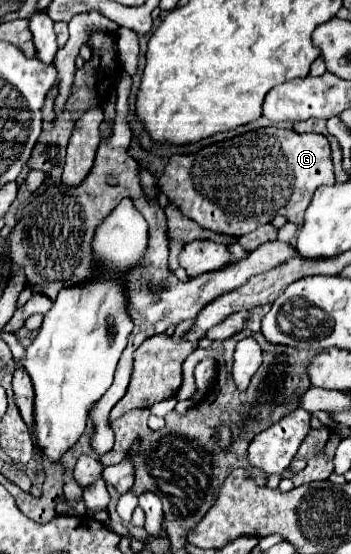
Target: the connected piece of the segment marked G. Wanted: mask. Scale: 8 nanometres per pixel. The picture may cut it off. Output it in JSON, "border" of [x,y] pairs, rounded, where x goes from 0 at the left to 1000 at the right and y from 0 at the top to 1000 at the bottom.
{"border":[[[746,229],[729,236],[707,236],[667,251],[587,262],[541,280],[490,280],[462,319],[450,323],[456,345],[530,392],[541,392],[581,413],[638,424],[718,421],[741,406],[775,403],[786,388],[809,388],[832,403],[860,406],[866,381],[877,377],[900,338],[946,330],[952,330],[952,305],[929,247],[906,240],[843,240],[832,233],[798,229]]]}

